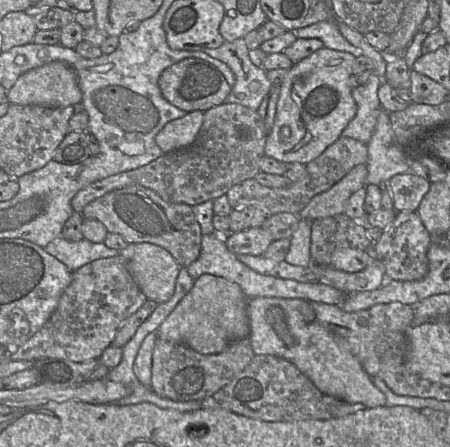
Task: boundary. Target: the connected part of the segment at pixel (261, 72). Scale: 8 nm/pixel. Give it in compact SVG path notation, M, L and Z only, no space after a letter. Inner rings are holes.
M244 39L224 41L219 48L206 49L204 52L227 64L234 73L236 82L232 89L237 103L257 111L263 98L270 92L272 83L267 78L267 71L251 62Z

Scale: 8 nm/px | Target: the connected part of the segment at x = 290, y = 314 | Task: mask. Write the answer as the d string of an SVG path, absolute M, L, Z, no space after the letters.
M255 297L251 298L248 301L248 317L250 320L250 343L252 346L252 350L255 355L273 355L283 359L288 360L292 364L296 366L296 368L304 374L321 392L346 401L348 403L362 403L367 408L374 408L379 406L386 405L386 396L381 392L372 382L369 374L364 370L362 365L356 359L356 357L348 350L345 344L342 344L340 340L335 338L329 331L327 331L323 326L321 326L318 322L314 321L311 323L307 323L301 313L301 307L303 303L310 303L304 299L288 299L288 298L276 298L276 297Z

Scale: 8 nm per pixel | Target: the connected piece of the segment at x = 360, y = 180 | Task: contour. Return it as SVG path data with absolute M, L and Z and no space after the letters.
M366 164L355 166L329 190L315 195L298 214L299 219L316 220L343 214L351 195L367 185Z

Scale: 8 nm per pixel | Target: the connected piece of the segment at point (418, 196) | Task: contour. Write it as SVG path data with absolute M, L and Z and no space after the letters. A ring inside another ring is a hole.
M410 172L393 176L389 185L394 210L416 212L431 183Z

